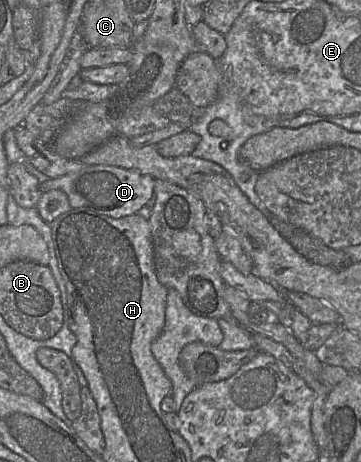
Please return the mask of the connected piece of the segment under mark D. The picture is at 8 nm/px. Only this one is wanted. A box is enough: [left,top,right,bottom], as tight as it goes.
[39,165,155,219]

